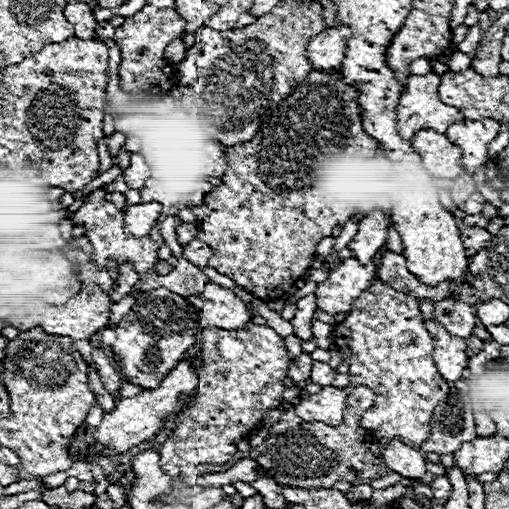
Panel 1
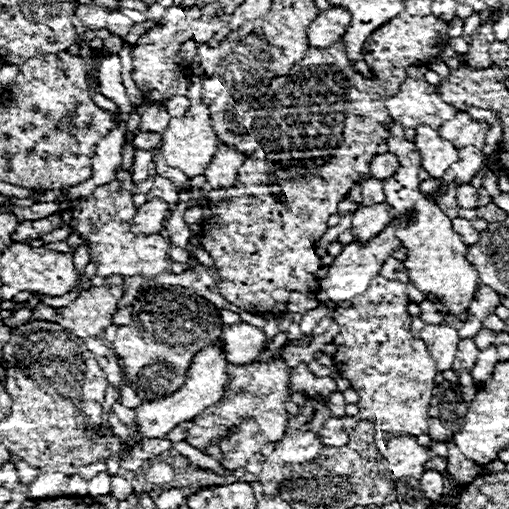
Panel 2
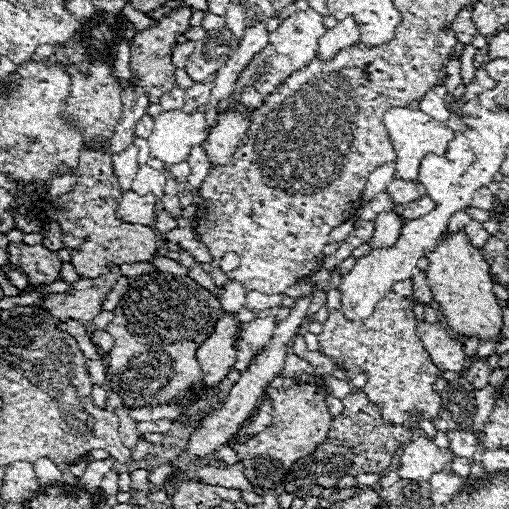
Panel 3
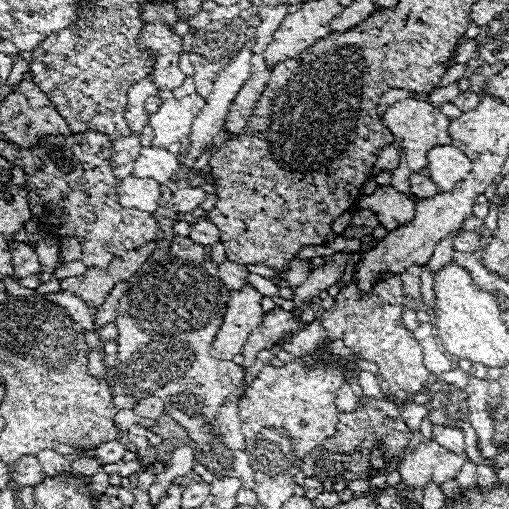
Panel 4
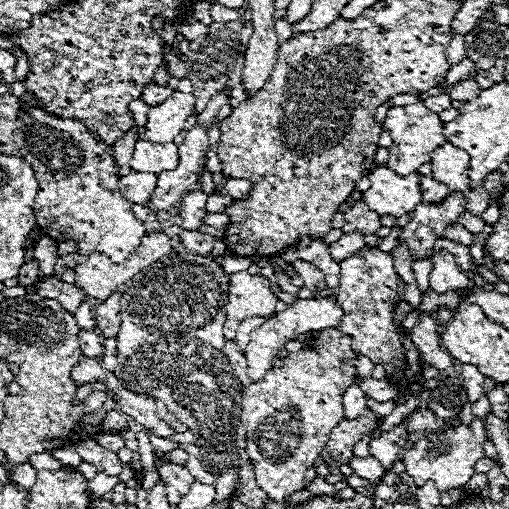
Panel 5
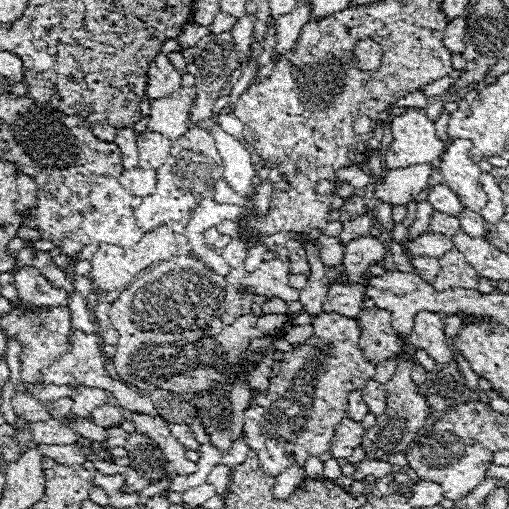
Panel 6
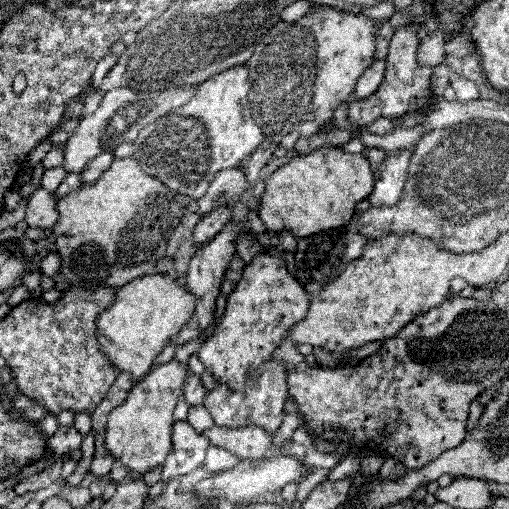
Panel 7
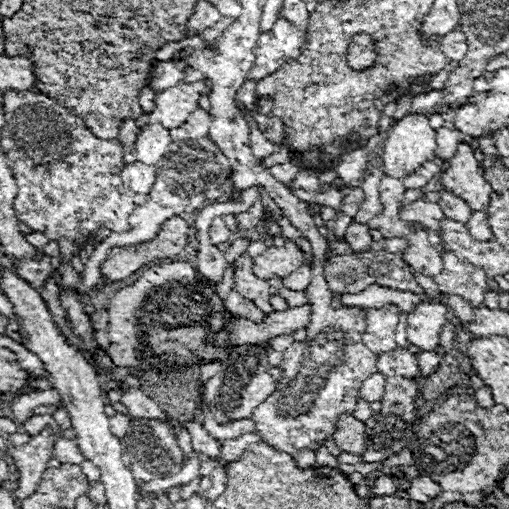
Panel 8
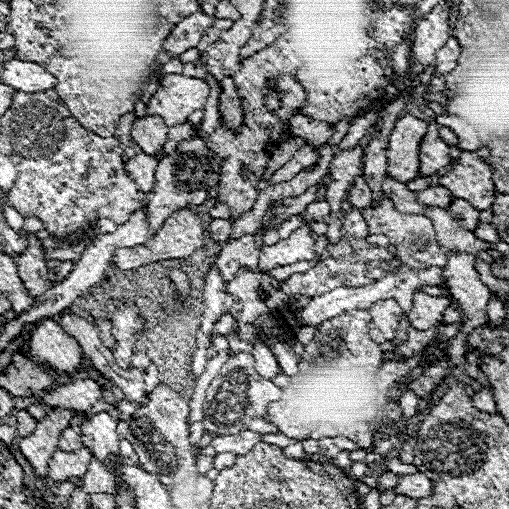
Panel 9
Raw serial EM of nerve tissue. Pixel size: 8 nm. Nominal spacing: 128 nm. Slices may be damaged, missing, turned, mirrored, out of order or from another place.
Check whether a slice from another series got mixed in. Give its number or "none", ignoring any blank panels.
7

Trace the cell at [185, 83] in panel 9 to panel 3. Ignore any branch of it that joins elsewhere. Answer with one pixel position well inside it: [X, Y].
[175, 133]

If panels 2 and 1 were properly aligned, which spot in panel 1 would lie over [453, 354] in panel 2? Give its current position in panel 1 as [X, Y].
[461, 357]

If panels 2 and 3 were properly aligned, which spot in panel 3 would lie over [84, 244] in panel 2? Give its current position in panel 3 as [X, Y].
[72, 238]

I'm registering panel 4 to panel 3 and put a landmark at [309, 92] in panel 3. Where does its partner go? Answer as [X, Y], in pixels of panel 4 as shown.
[314, 82]

